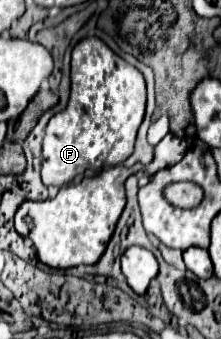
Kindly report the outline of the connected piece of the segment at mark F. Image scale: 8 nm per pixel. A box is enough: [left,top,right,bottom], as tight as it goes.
[42,37,146,185]

